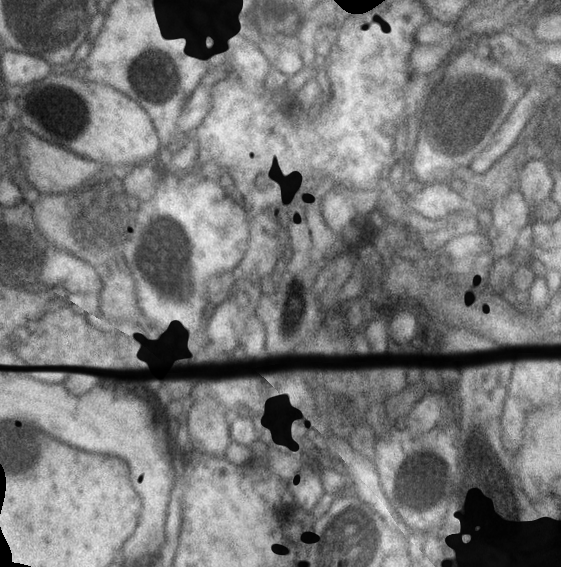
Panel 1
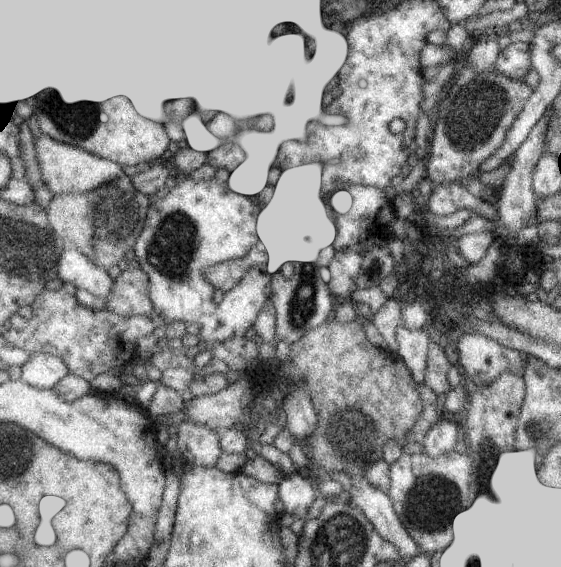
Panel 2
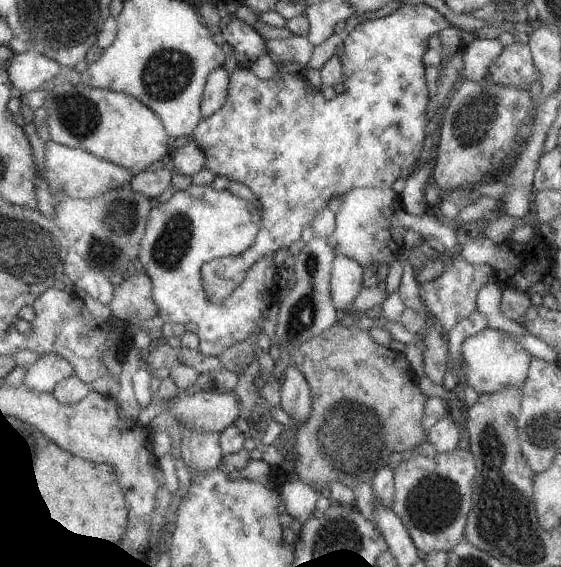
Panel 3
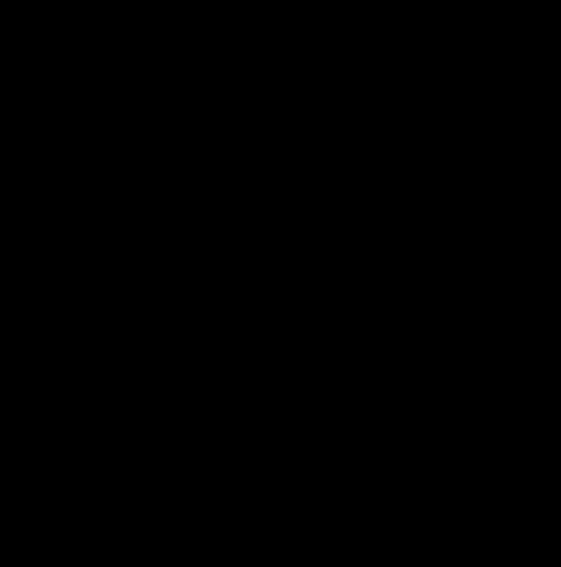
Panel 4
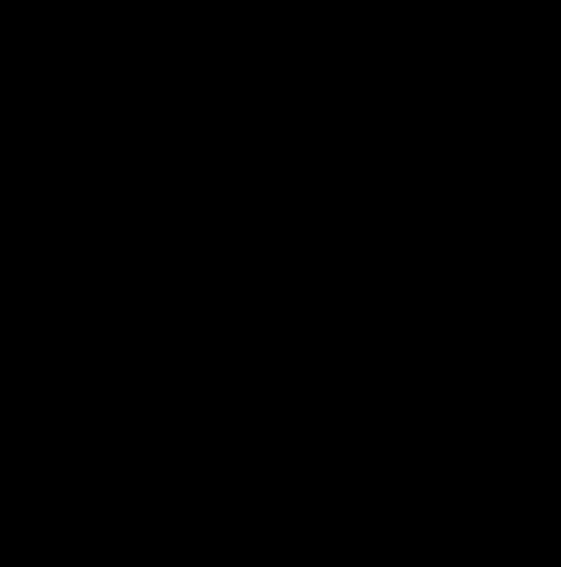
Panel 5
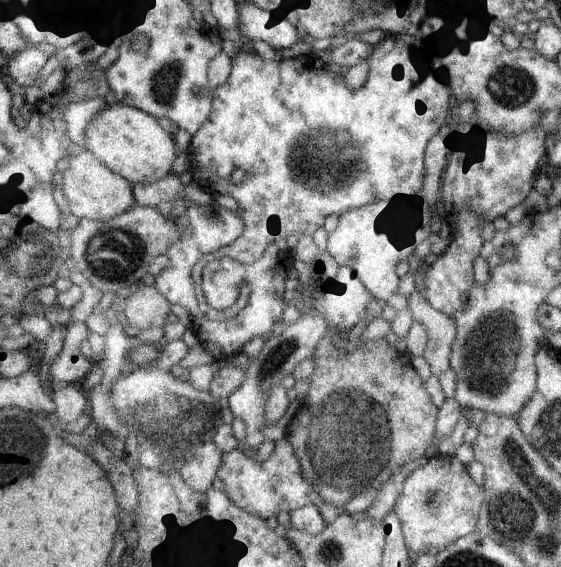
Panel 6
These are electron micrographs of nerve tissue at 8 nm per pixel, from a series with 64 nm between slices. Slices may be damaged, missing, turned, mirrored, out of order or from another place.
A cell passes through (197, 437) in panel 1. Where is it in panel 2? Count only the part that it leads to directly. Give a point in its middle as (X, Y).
(199, 444)

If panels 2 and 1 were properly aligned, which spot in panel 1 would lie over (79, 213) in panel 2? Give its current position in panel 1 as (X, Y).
(69, 216)

